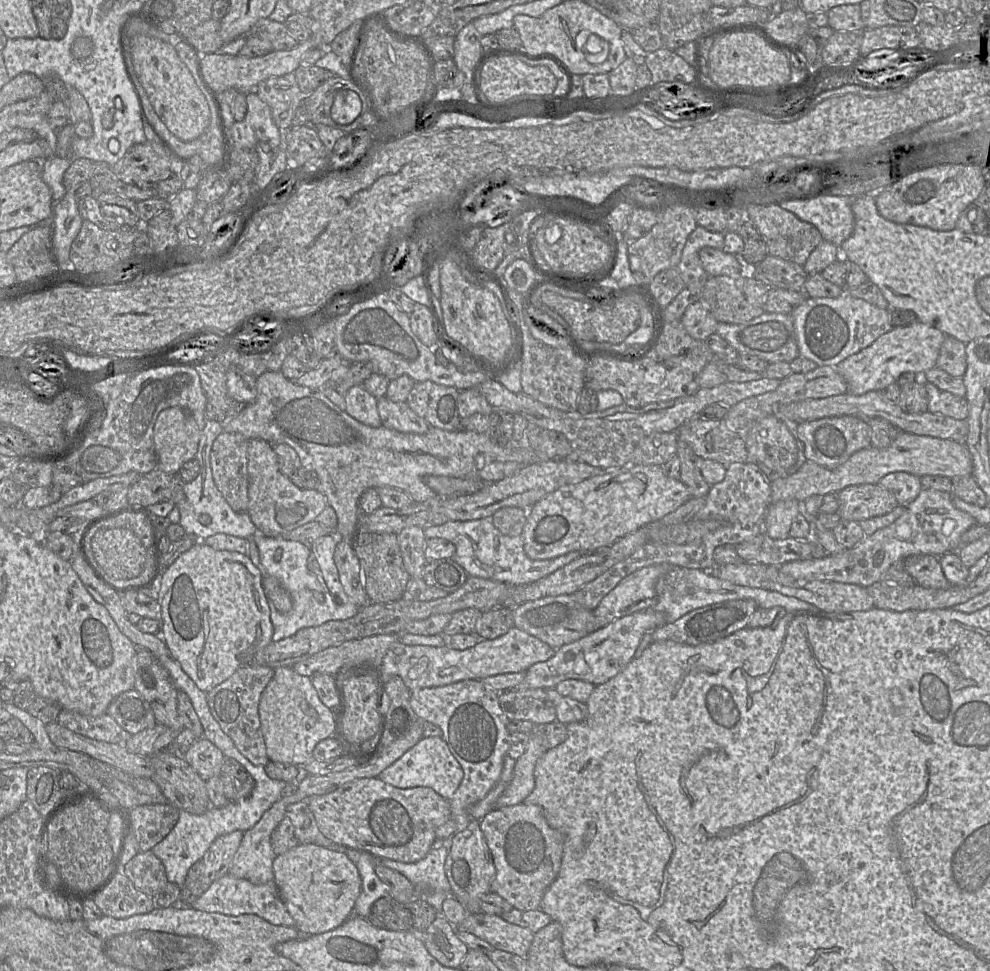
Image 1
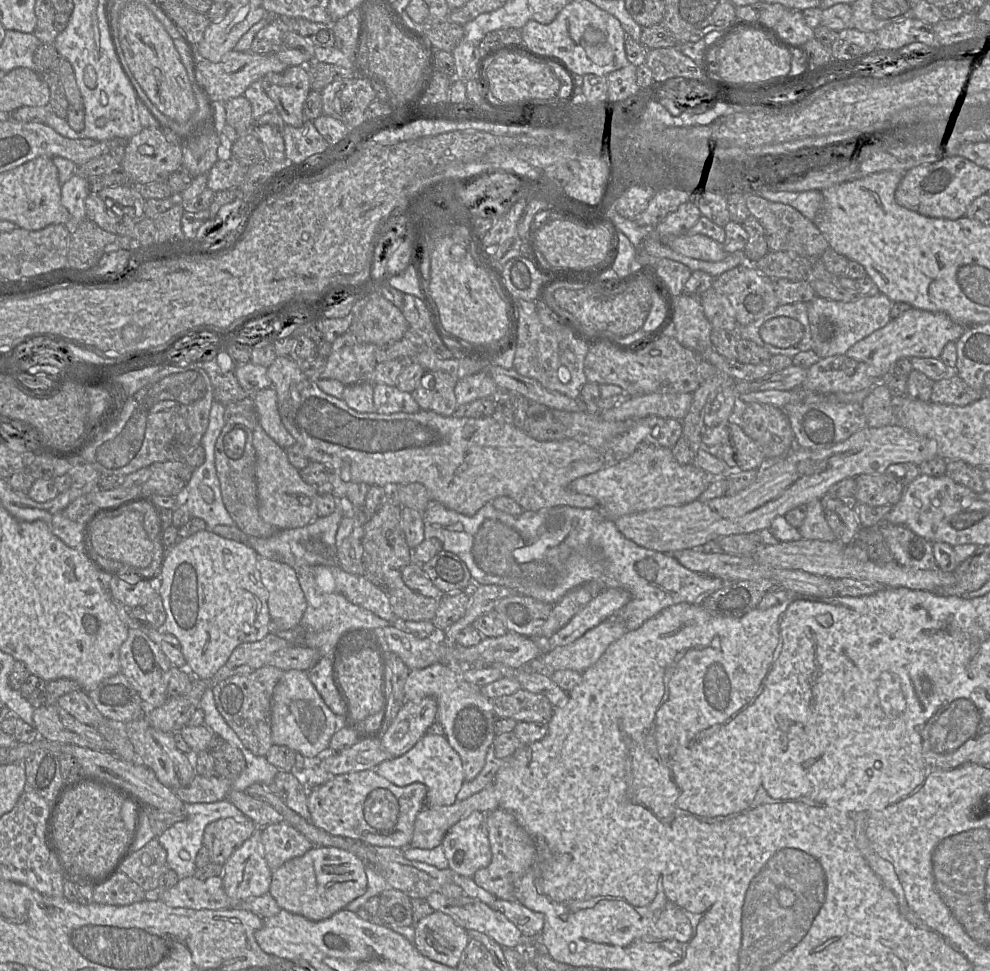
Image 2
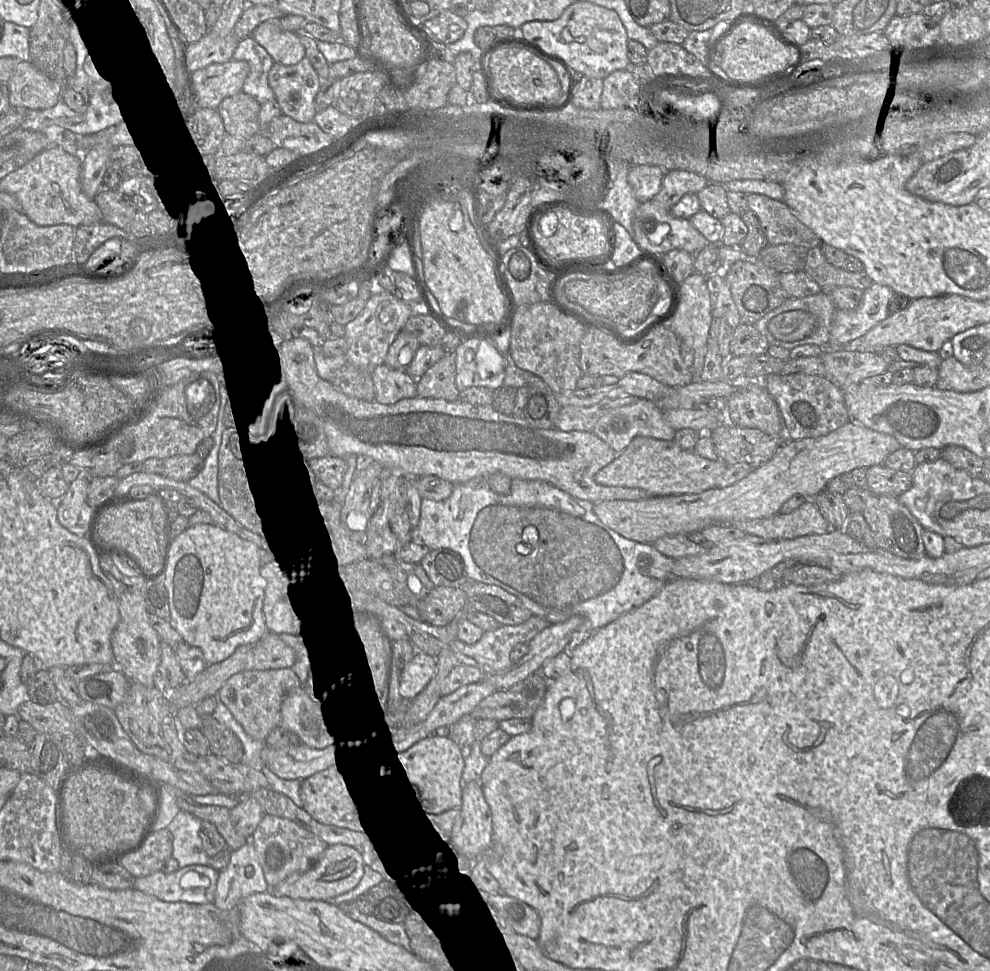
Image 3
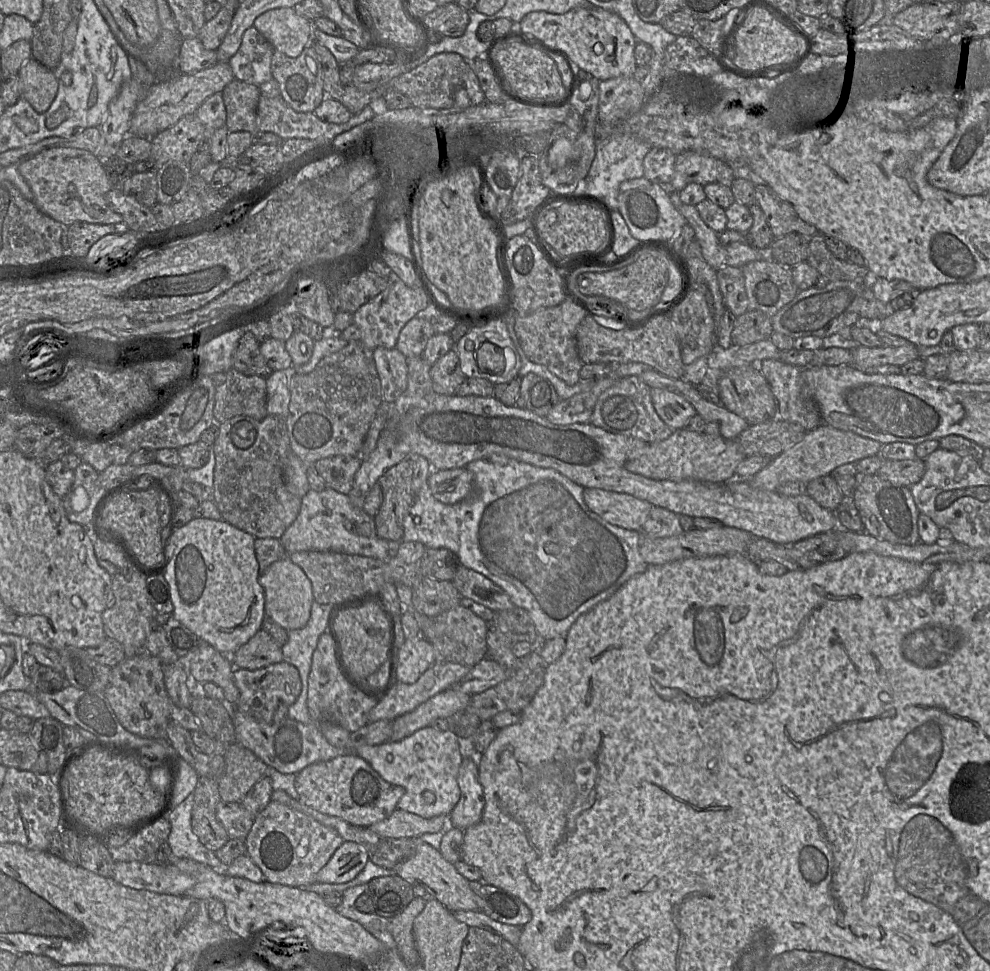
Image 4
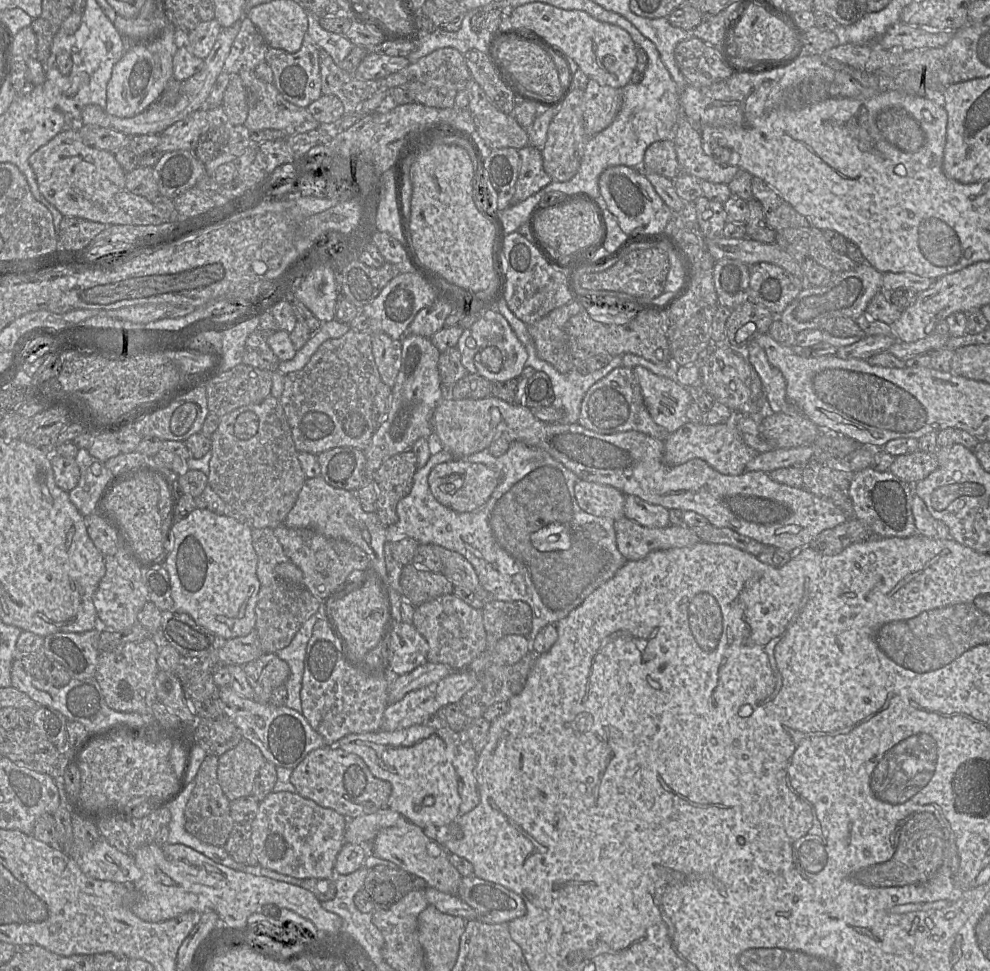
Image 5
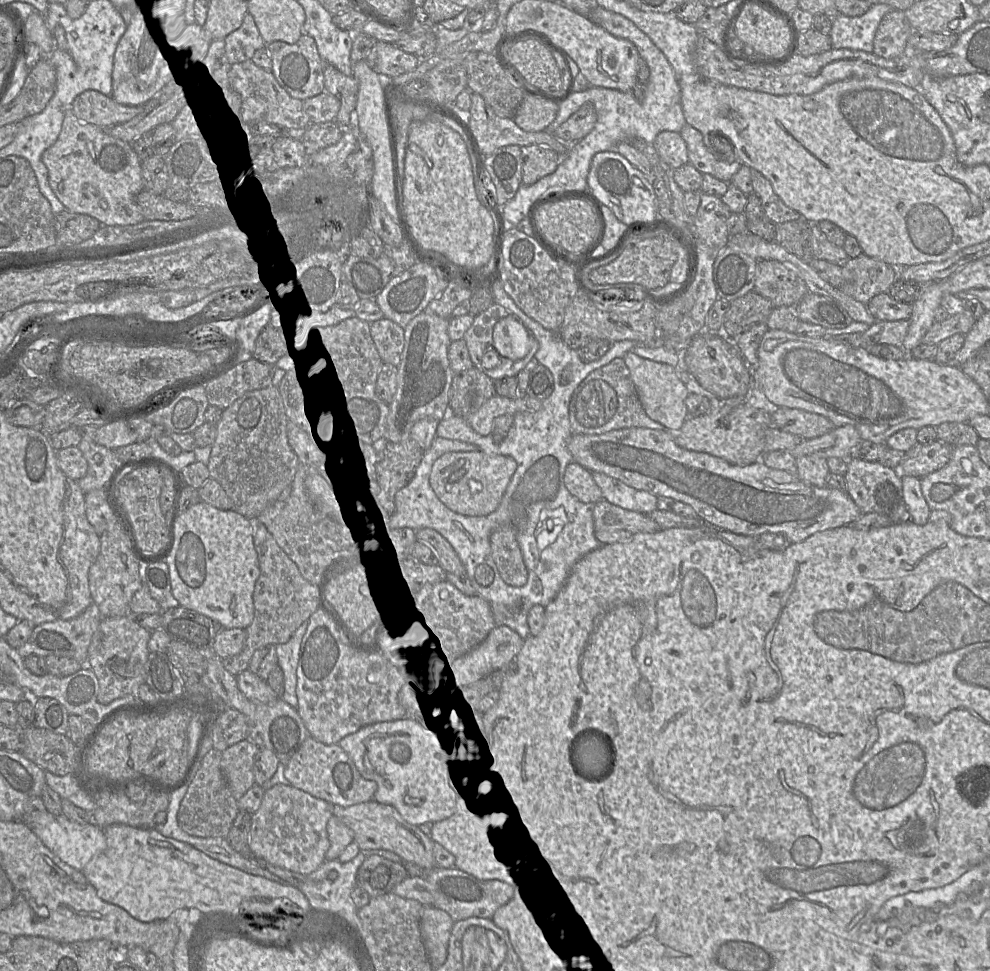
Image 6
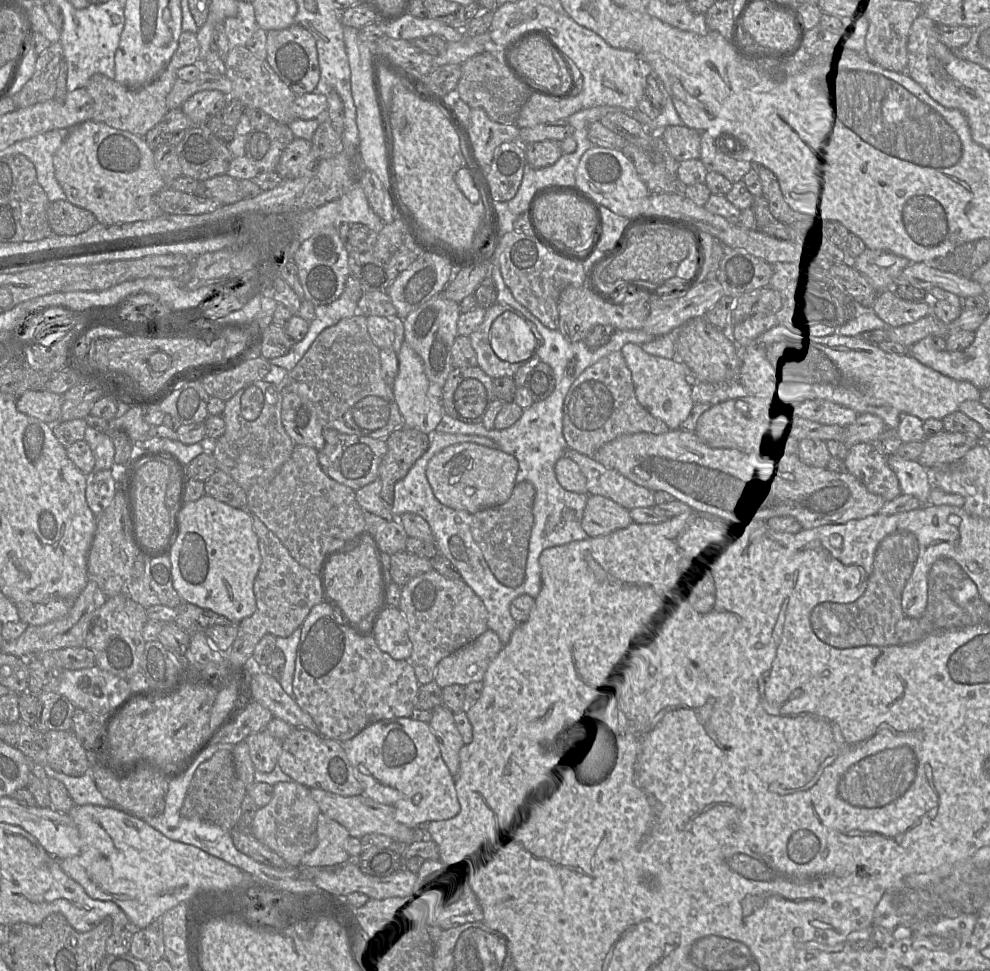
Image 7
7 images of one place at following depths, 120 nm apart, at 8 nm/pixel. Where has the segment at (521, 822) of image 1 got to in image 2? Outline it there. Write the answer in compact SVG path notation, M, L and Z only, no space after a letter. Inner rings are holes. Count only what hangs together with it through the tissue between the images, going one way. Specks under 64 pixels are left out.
M498 808L486 815L491 862L487 867L478 870L472 879L477 886L488 891L497 899L515 901L517 882L535 861L535 842L511 813Z

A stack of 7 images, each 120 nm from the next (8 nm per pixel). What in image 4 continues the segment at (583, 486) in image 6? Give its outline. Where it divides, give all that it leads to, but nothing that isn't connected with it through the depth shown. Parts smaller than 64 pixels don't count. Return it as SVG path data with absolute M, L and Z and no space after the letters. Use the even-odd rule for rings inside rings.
M584 488L583 496L587 506L607 522L638 532L641 532L652 508L646 500L600 488Z

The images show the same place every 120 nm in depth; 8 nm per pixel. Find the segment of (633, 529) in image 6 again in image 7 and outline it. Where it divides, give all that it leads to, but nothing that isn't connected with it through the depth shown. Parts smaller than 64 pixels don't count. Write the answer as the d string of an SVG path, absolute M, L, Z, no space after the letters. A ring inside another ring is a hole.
M588 496L581 525L590 538L609 535L632 523L628 509L604 496Z

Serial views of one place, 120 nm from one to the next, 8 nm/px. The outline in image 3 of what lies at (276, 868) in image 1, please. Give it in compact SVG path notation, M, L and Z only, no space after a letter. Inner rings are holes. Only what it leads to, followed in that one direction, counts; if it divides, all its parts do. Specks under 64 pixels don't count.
M344 844L328 845L316 862L302 874L292 874L270 890L275 896L304 900L330 900L354 889L364 875L365 860L362 854Z

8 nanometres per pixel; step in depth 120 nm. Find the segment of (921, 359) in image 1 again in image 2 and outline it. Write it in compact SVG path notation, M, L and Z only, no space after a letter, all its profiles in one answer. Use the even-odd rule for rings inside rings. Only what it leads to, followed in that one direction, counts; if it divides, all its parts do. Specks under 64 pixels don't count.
M911 307L869 336L854 344L846 355L868 366L868 375L876 381L886 378L892 365L901 358L940 358L948 342L956 342L967 327L953 322L946 314Z

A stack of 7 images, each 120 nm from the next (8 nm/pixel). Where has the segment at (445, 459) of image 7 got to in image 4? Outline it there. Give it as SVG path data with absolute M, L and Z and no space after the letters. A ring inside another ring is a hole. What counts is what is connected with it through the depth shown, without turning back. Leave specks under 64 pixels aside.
M466 468L433 471L427 480L435 499L444 504L456 504L473 492L473 474Z

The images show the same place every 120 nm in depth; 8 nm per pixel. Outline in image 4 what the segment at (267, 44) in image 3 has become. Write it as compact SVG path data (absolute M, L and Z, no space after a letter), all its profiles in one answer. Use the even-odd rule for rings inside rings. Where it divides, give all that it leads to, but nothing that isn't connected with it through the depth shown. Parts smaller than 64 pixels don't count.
M284 7L265 11L253 26L277 50L295 58L312 42L313 23L299 16L294 8Z

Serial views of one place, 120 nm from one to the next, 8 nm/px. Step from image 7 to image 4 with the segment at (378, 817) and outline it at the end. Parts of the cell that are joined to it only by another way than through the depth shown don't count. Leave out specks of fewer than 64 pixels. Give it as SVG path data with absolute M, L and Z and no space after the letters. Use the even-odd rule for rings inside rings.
M415 839L415 853L407 860L399 863L393 870L395 874L405 879L412 885L422 883L427 887L427 892L437 899L451 912L481 911L480 898L470 889L469 881L455 869L455 866L446 861L440 851L429 844Z

